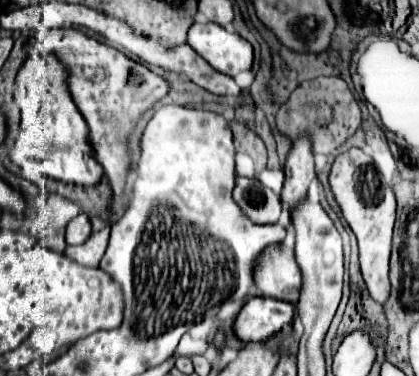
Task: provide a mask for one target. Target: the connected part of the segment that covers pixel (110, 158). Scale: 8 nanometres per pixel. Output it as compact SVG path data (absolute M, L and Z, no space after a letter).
M55 28L45 32L45 48L51 50L69 68L69 88L71 96L89 126L89 142L101 162L105 176L111 182L113 206L109 210L109 224L125 212L127 204L121 202L125 194L131 154L127 150L127 136L135 130L143 112L147 112L155 102L169 94L169 82L159 74L151 72L147 66L133 62L121 50L97 42L75 28Z

